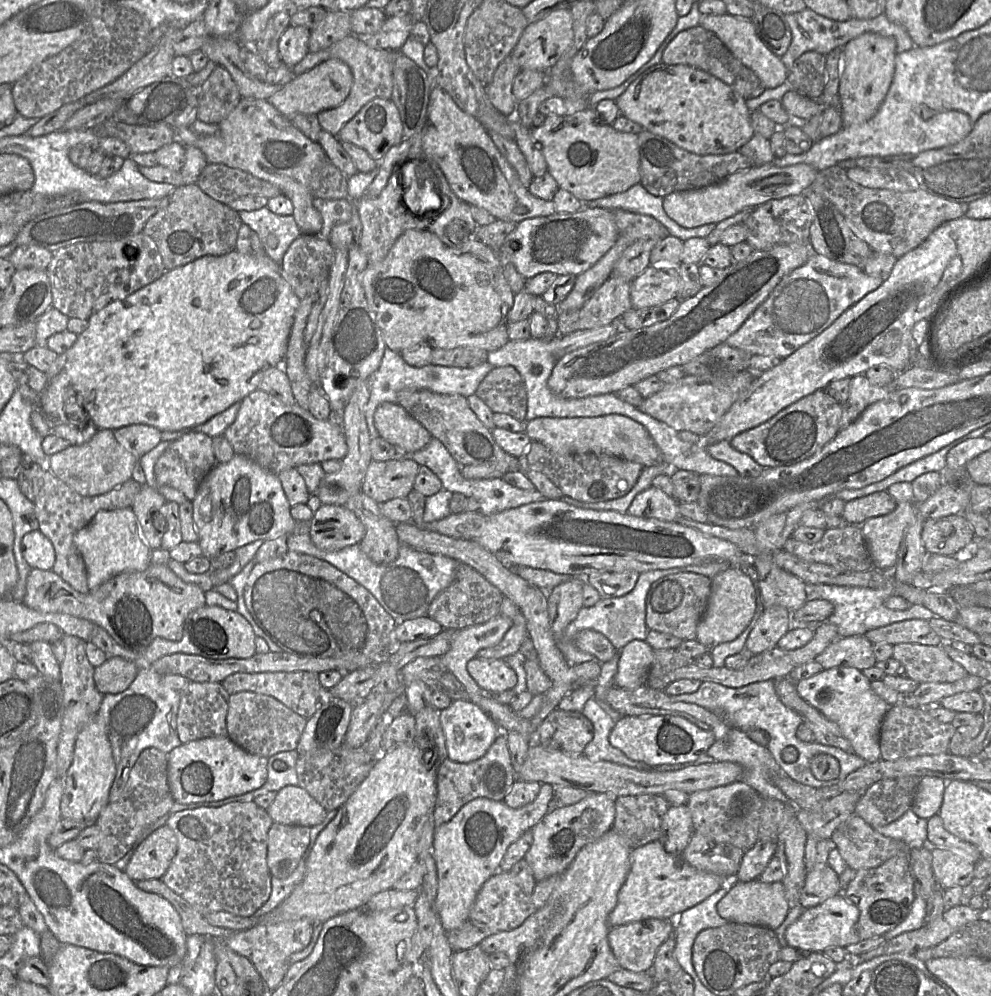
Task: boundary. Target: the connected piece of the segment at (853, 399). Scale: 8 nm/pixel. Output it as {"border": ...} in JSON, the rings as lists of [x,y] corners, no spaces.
{"border":[[[861,374],[851,377],[849,382],[849,396],[842,404],[839,430],[854,422],[870,404],[883,399],[893,388],[892,385],[873,385]]]}

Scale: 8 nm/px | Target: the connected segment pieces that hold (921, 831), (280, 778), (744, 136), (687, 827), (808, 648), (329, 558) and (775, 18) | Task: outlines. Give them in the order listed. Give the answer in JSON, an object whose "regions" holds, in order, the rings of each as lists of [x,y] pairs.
{"regions":[[[[911,809],[892,823],[873,829],[886,837],[901,840],[911,848],[932,848],[927,838],[927,819],[917,816]]],[[[296,750],[277,753],[267,759],[267,780],[258,789],[230,798],[229,802],[250,802],[268,792],[278,792],[285,786],[297,786],[296,762],[299,758]]],[[[660,62],[637,77],[615,103],[621,115],[639,123],[644,130],[673,142],[698,155],[722,155],[739,151],[754,135],[750,110],[745,99],[729,85],[713,75],[689,65]]],[[[686,804],[671,805],[662,819],[659,841],[670,854],[681,855],[694,833],[691,813]]],[[[829,620],[824,621],[814,629],[813,638],[804,646],[794,650],[784,650],[778,647],[764,651],[759,654],[749,655],[748,663],[740,669],[730,669],[723,667],[701,667],[696,664],[688,664],[675,669],[669,674],[670,681],[678,679],[697,679],[700,681],[716,681],[725,686],[732,688],[740,688],[755,682],[773,680],[775,678],[789,677],[790,672],[797,666],[813,661],[831,642],[838,637],[837,627],[830,623]]],[[[303,531],[301,536],[292,537],[292,542],[287,542],[287,547],[289,551],[308,554],[326,561],[345,573],[367,589],[397,624],[428,616],[429,606],[434,598],[454,582],[459,563],[453,558],[431,554],[402,544],[393,562],[378,564],[362,551],[360,544],[339,551],[319,549],[311,541],[308,531]]],[[[754,2],[754,14],[751,21],[765,46],[778,57],[782,57],[792,40],[791,29],[785,14]]]]}

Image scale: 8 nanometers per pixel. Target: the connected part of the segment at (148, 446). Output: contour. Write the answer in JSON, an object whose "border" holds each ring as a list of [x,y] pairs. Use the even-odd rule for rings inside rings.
{"border":[[[133,424],[114,430],[117,441],[138,459],[162,441],[162,431],[146,424]]]}

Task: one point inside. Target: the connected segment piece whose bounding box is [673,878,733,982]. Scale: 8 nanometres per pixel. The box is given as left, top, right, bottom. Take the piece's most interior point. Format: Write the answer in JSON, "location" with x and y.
{"location":[689,923]}

